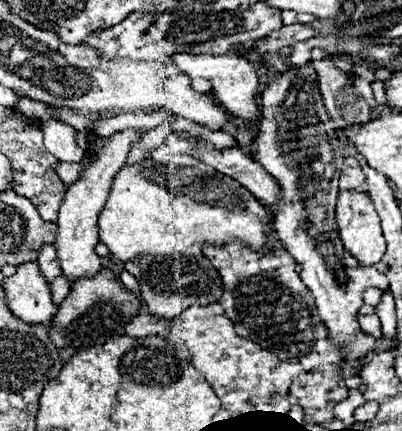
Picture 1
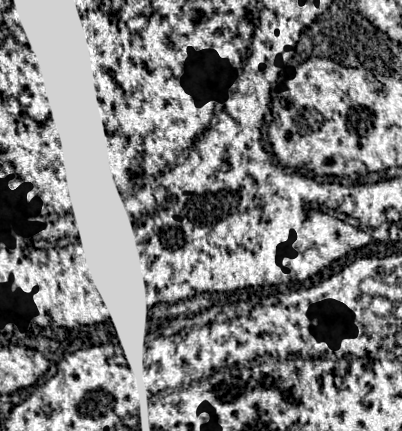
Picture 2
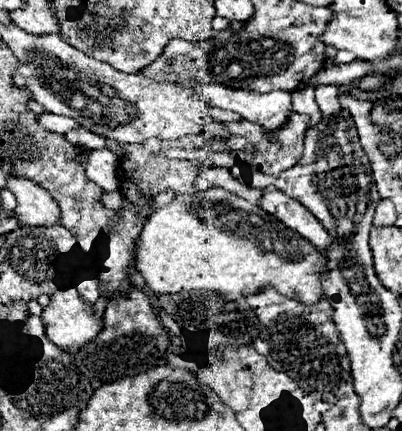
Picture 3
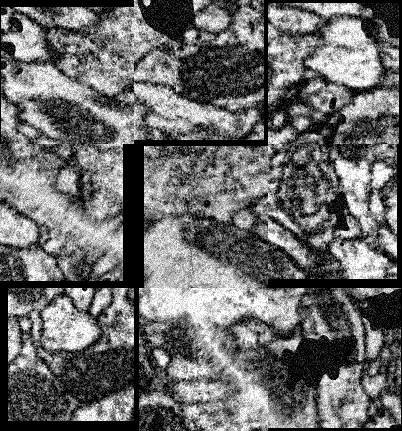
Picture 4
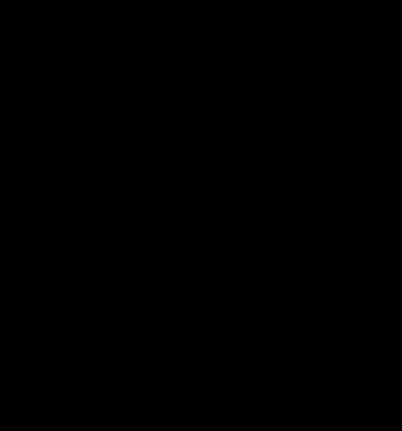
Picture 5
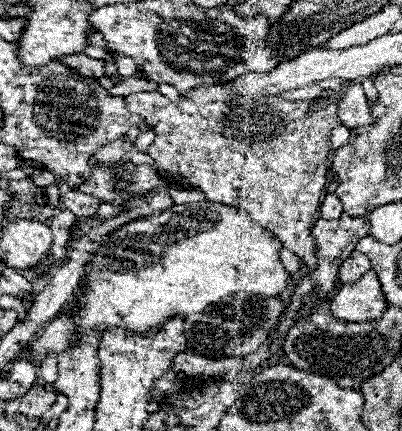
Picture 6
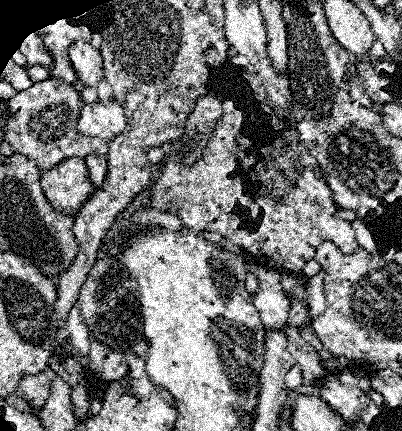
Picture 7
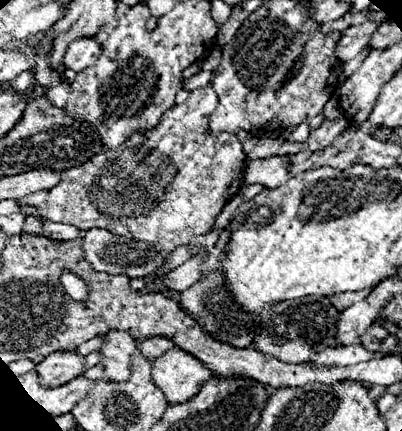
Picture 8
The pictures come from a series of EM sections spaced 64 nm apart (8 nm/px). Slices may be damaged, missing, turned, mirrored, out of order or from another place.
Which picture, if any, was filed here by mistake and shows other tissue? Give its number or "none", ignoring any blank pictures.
2

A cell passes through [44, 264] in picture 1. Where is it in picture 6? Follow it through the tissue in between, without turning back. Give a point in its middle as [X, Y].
[355, 264]

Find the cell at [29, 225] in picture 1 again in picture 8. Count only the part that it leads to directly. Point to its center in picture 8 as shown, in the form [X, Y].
[117, 413]

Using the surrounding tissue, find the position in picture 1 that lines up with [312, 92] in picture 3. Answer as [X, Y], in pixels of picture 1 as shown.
[272, 56]

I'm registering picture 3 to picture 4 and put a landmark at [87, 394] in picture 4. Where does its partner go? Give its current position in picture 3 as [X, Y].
[99, 382]

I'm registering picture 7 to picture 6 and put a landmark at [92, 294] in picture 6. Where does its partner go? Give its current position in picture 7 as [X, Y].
[223, 395]

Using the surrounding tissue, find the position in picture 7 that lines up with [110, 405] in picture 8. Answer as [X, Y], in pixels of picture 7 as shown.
[48, 118]

